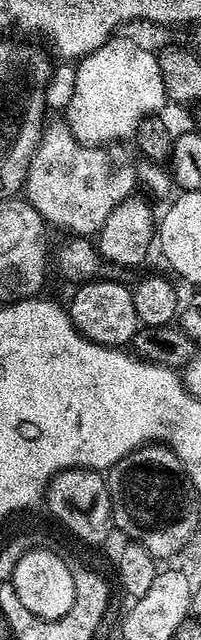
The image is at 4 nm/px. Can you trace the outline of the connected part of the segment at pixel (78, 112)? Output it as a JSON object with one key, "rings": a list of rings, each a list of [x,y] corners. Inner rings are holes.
{"rings":[[[113,35],[94,53],[90,53],[77,62],[74,69],[71,103],[64,110],[64,121],[74,133],[75,139],[84,146],[98,147],[120,143],[135,134],[136,126],[144,118],[157,114],[168,98],[163,84],[159,56],[150,50],[142,49],[128,38]]]}

